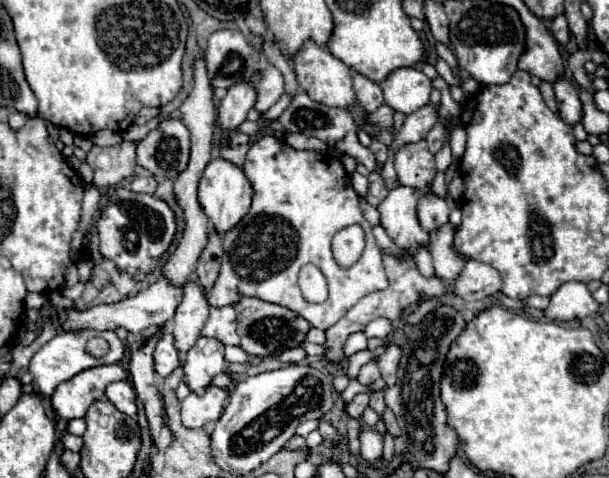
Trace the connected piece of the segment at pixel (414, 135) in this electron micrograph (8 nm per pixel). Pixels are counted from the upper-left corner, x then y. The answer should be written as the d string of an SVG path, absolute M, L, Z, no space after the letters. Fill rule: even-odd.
M427 104L423 108L419 108L417 112L409 114L405 118L405 124L403 128L395 134L395 140L393 140L393 150L399 150L403 144L409 144L409 142L419 142L427 136L427 132L435 126L437 122L437 110L439 110L439 104Z

